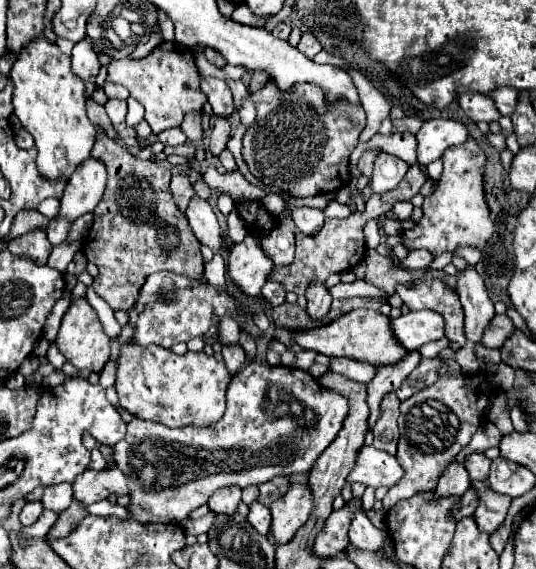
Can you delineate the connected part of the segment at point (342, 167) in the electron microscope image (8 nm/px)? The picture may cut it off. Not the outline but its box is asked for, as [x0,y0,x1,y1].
[243,83,365,197]

